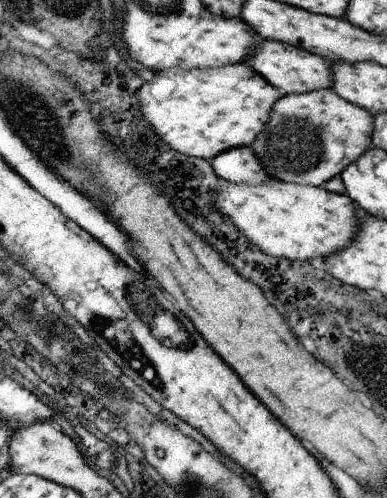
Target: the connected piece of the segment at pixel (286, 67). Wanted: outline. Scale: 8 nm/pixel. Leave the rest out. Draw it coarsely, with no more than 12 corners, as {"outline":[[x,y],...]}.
{"outline":[[259,40],[249,65],[284,94],[332,88],[332,62]]}

